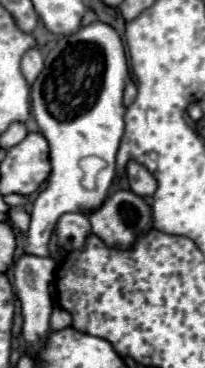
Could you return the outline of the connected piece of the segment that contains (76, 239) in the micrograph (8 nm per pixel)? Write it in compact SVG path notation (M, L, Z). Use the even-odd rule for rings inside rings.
M64 214L58 224L56 224L56 234L58 234L58 244L66 250L72 252L76 248L84 246L84 240L90 232L90 222L84 214Z

